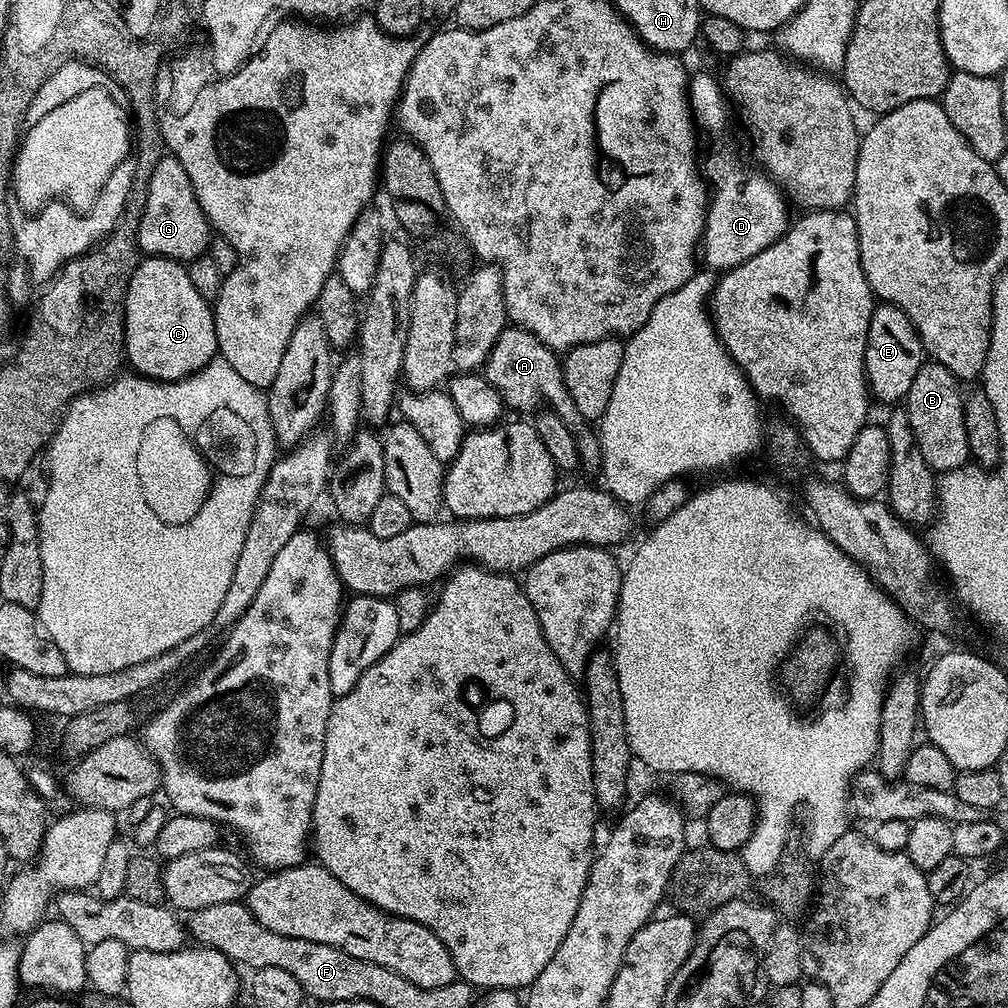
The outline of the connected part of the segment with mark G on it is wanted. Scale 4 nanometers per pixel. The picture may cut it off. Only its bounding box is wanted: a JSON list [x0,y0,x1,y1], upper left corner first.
[136,154,214,262]

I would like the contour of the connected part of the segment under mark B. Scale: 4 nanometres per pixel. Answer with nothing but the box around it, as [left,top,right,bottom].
[906,362,970,474]

